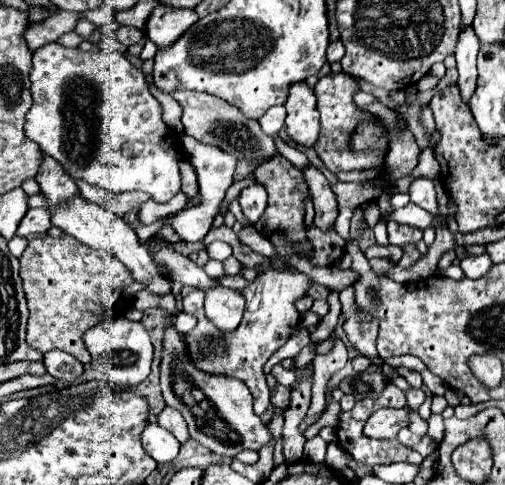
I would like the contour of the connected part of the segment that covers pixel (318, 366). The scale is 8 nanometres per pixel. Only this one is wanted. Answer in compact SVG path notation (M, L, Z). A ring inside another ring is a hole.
M333 330L331 336L335 338L335 344L331 348L329 354L317 354L313 358L313 390L311 390L311 406L299 426L301 432L305 432L323 412L325 408L325 390L327 390L327 382L331 380L331 376L335 372L339 372L345 364L347 364L347 348L341 342L341 338L337 336L337 332Z

